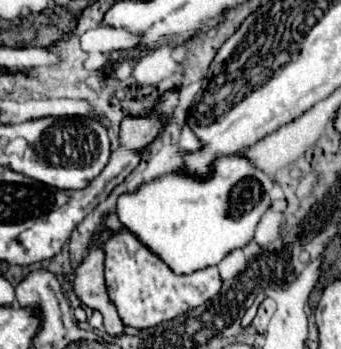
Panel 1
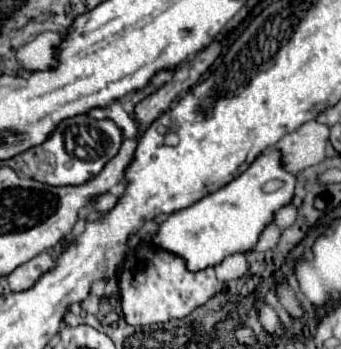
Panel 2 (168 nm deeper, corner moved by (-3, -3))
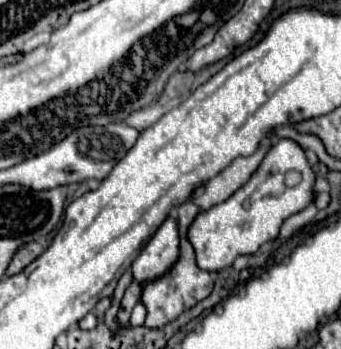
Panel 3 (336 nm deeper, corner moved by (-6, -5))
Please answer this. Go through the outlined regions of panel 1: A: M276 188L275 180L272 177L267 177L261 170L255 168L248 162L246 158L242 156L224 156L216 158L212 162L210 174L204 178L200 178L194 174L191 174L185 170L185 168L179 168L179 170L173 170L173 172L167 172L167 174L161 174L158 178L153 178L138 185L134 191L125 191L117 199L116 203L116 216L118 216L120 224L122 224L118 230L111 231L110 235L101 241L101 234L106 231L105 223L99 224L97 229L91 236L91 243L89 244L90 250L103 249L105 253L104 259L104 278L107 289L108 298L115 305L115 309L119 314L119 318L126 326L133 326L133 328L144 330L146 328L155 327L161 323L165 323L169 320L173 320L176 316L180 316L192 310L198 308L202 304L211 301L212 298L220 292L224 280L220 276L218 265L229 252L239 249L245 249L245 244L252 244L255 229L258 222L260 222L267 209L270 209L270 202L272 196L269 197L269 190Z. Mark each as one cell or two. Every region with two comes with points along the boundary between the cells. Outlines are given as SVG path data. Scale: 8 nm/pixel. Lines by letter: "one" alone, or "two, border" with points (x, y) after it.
A: two, border (122, 225), (178, 275), (188, 274), (205, 267), (217, 265)

